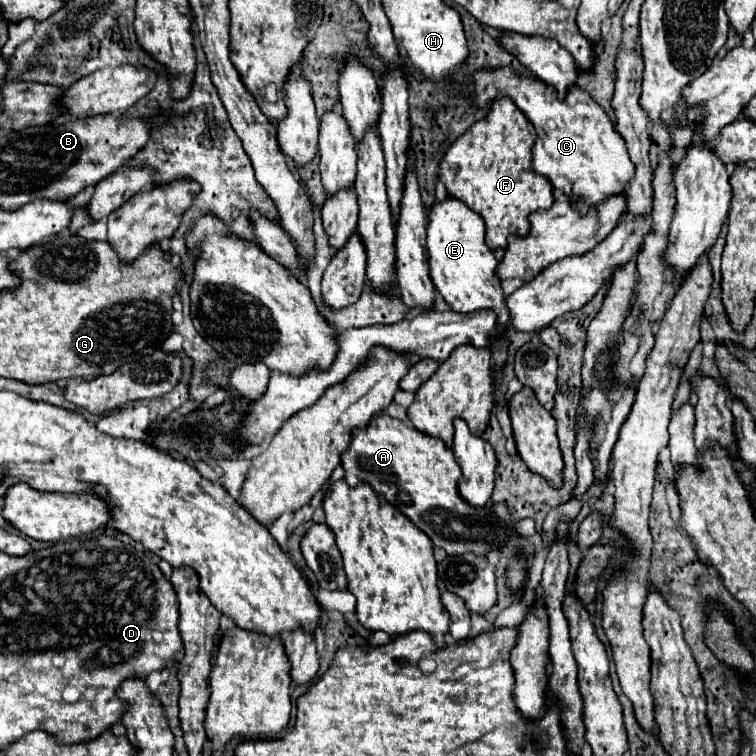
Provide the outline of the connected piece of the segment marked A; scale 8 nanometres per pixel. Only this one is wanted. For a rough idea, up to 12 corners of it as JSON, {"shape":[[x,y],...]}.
{"shape":[[377,413],[351,431],[361,481],[447,555],[511,537],[507,507],[471,507],[441,439]]}

